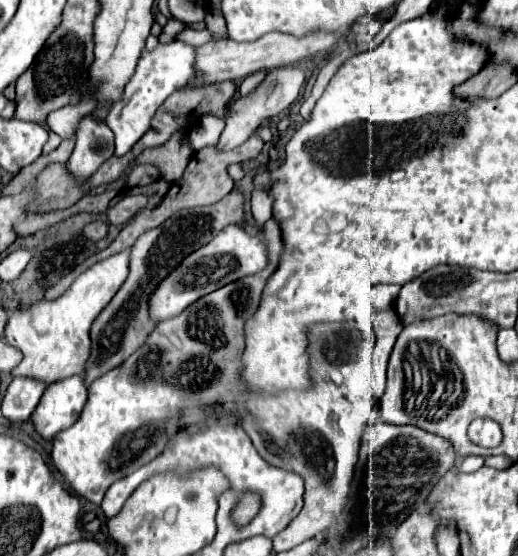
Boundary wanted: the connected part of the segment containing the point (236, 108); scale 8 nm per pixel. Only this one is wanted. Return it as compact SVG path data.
M278 67L278 69L268 71L264 81L252 93L240 95L232 103L228 103L228 107L226 107L226 127L222 131L218 147L222 151L228 151L228 149L234 149L234 147L242 145L262 125L264 119L270 119L274 115L284 113L298 99L304 81L306 81L306 73L300 67Z

